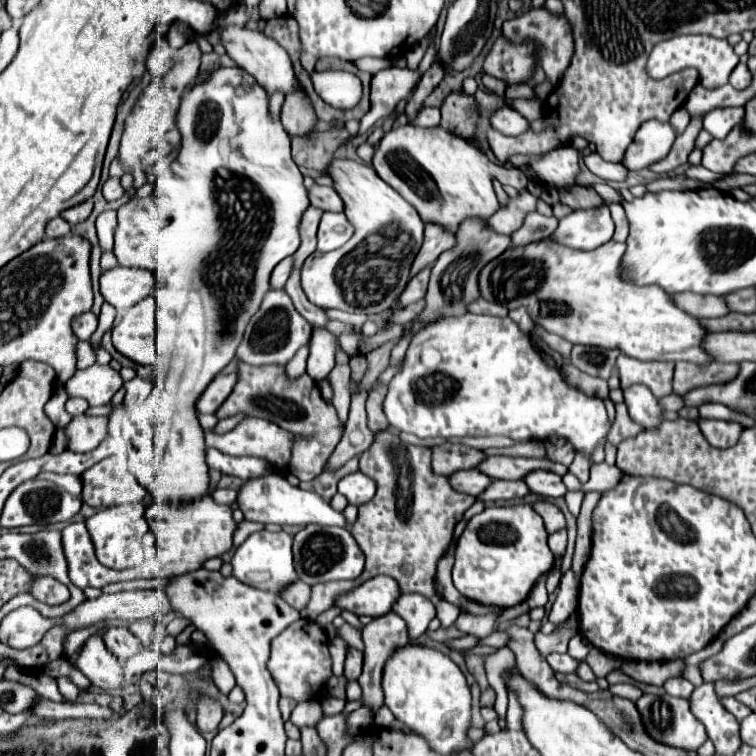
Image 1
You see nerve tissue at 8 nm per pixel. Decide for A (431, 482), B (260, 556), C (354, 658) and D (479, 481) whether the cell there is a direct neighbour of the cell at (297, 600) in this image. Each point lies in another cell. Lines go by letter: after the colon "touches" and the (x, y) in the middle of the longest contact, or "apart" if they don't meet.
A: touches (308, 599)
B: touches (287, 585)
C: apart
D: apart

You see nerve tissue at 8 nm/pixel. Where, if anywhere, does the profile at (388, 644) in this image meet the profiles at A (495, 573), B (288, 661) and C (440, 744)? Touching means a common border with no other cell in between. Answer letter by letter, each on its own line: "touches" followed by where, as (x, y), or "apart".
A: apart
B: apart
C: touches (382, 670)

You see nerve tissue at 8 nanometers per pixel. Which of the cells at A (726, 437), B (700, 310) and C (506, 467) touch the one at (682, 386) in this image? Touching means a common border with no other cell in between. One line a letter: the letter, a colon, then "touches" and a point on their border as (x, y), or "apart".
A: apart
B: apart
C: apart

